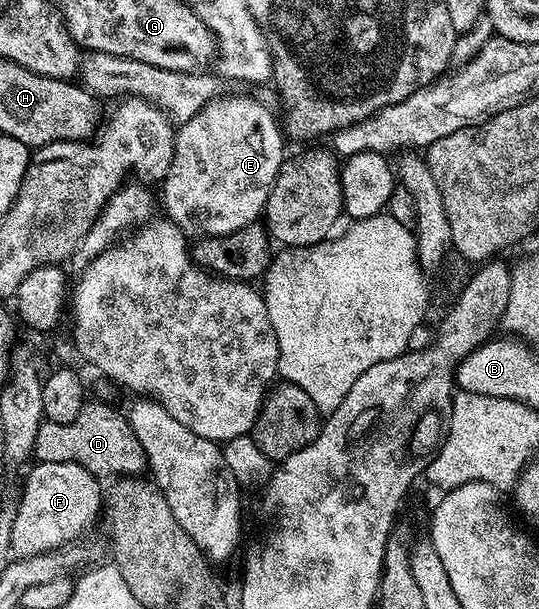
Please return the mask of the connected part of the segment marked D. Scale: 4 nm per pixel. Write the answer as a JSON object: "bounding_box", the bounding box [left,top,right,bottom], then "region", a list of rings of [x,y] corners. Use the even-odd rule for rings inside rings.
{"bounding_box":[33,400,147,480],"region":[[[94,400],[86,401],[84,408],[80,408],[80,416],[68,424],[43,421],[40,432],[36,432],[33,457],[38,462],[80,464],[102,480],[138,476],[147,469],[144,448],[140,448],[140,440],[136,440],[136,432],[132,432],[125,413]]]}

